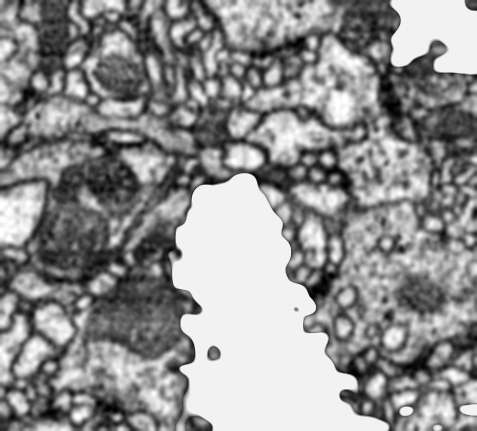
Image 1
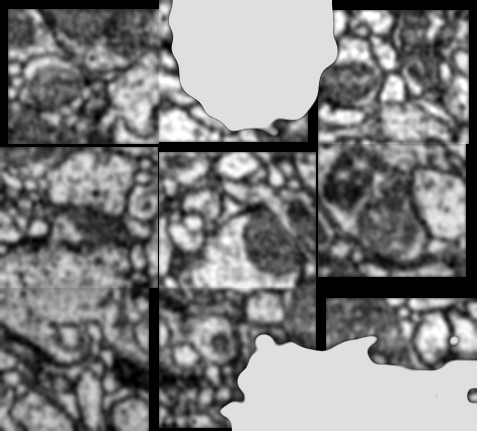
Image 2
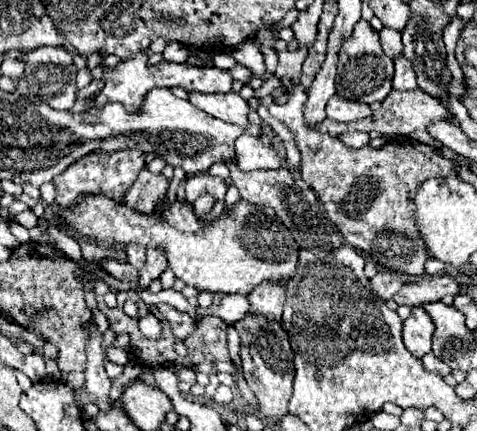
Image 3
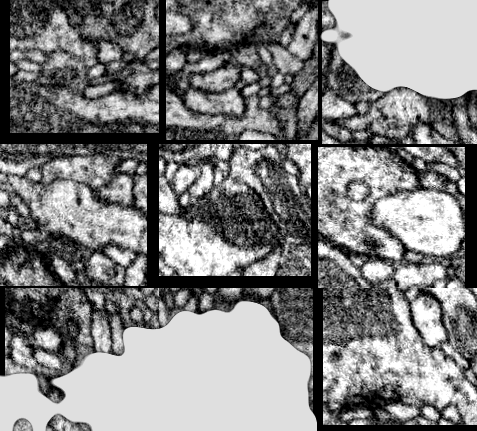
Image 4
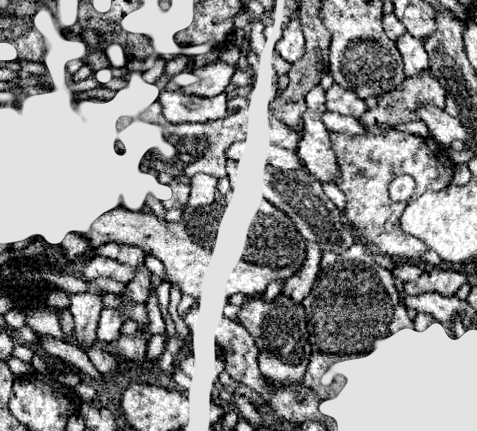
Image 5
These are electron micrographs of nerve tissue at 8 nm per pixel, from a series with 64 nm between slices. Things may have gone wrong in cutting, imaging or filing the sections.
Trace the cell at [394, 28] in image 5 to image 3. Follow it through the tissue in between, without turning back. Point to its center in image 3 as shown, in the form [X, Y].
[392, 42]

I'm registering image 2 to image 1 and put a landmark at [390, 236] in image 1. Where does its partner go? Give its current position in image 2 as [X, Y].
[85, 239]

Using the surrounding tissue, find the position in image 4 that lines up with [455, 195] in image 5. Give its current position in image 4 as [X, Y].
[415, 201]

